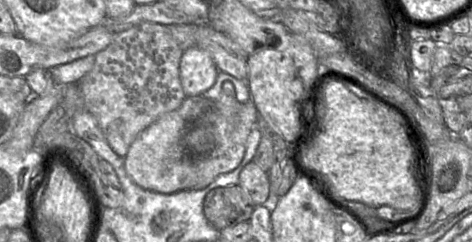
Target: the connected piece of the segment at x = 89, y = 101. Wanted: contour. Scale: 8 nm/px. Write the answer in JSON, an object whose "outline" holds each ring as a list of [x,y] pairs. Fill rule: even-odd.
{"outline":[[[142,23],[116,34],[112,42],[95,55],[94,66],[80,81],[85,108],[97,119],[113,150],[124,157],[139,134],[162,115],[176,110],[187,97],[180,80],[180,48],[169,27],[157,23]]]}

